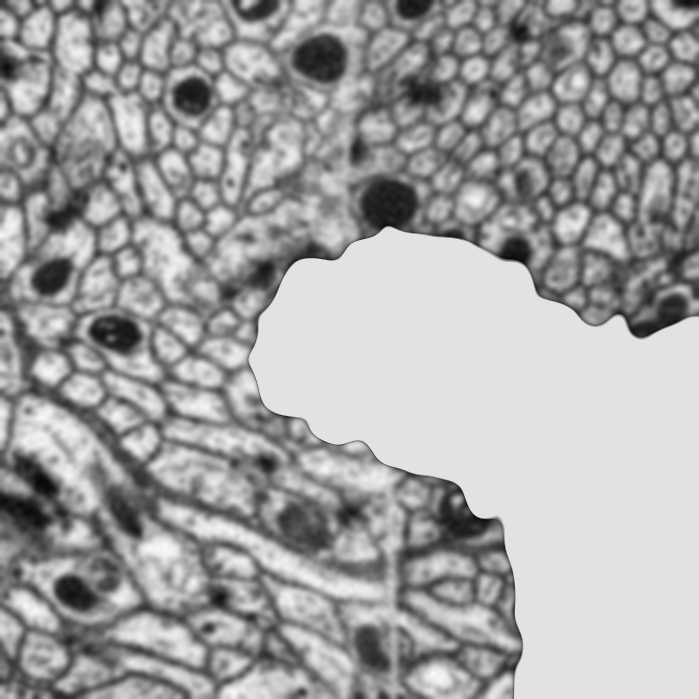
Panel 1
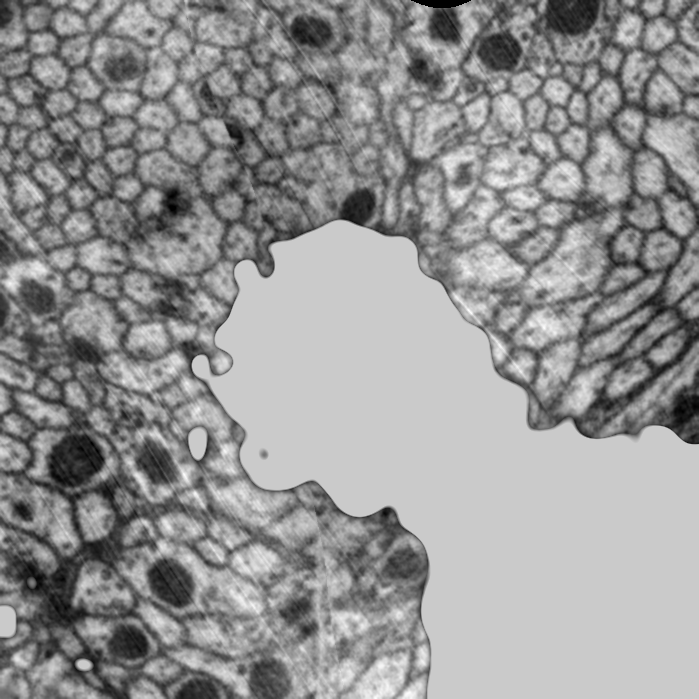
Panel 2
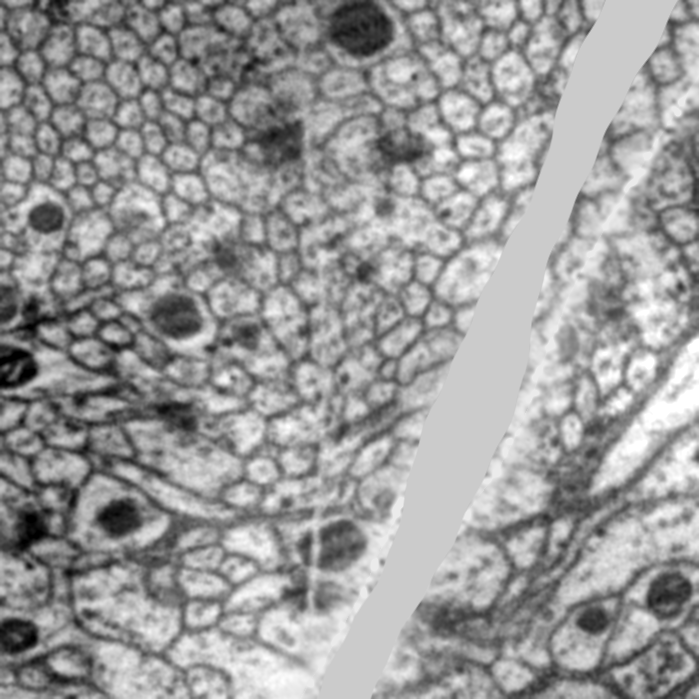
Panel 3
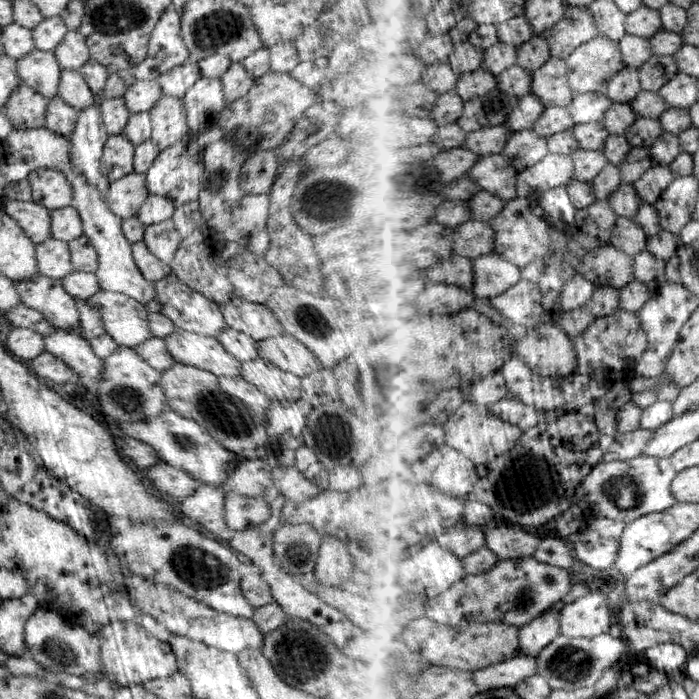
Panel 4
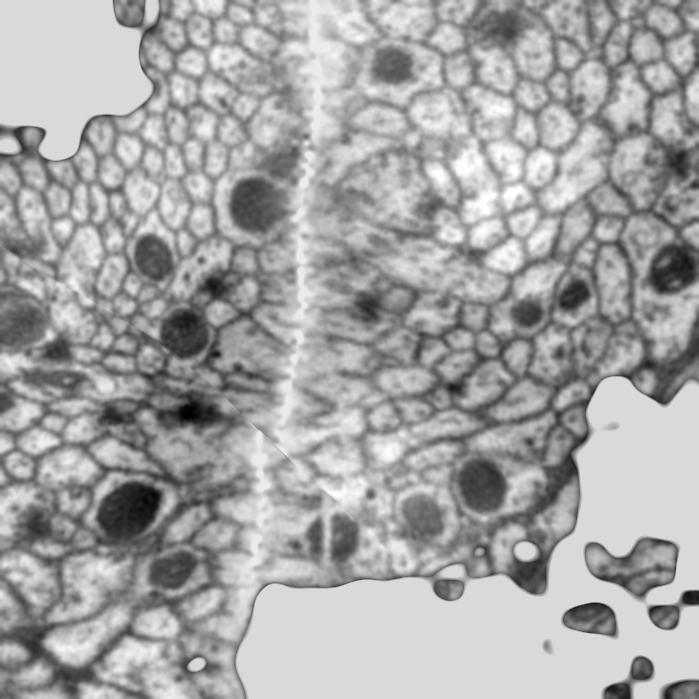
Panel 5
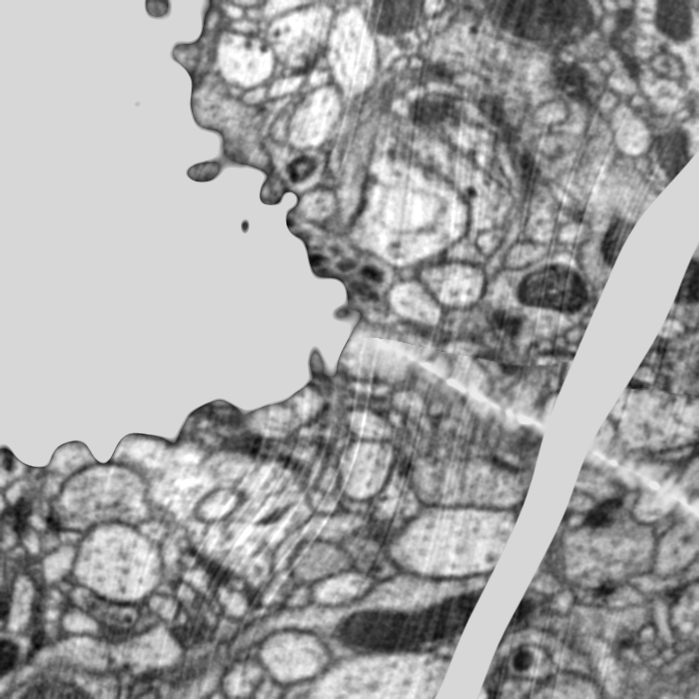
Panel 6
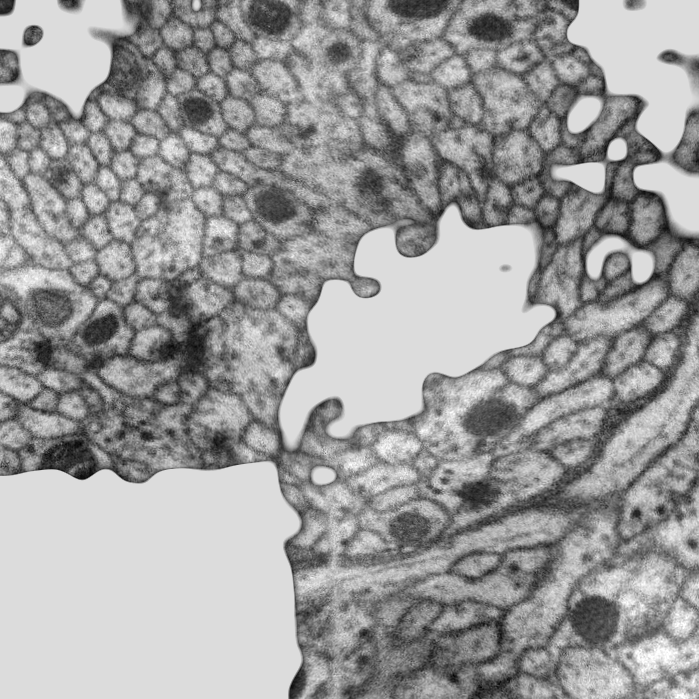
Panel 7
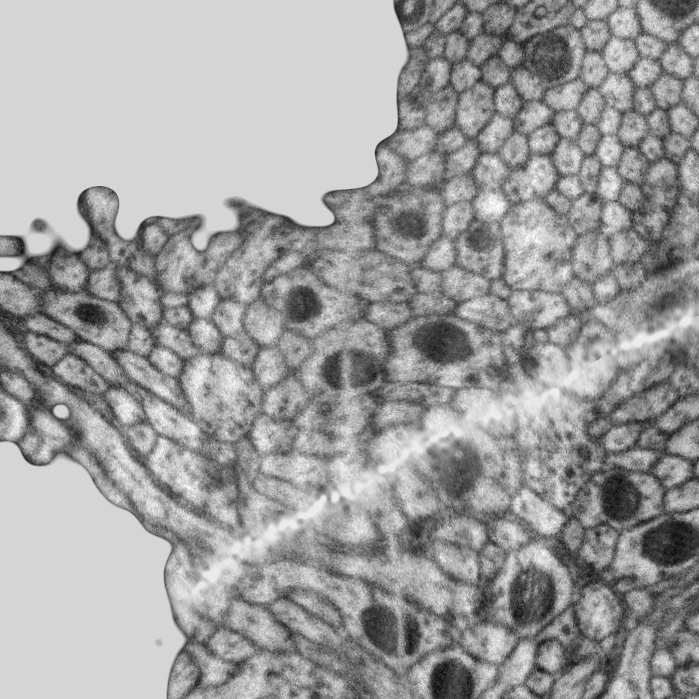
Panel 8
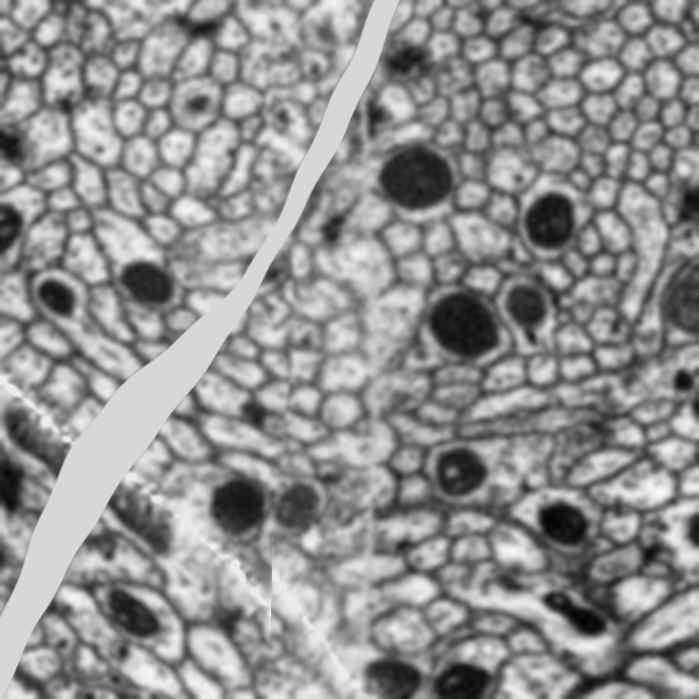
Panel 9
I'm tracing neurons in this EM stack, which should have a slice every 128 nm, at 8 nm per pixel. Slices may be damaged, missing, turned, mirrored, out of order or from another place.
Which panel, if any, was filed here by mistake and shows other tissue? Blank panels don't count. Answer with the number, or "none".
6

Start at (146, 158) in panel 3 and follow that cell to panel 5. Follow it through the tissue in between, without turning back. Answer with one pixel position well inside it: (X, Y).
(172, 208)

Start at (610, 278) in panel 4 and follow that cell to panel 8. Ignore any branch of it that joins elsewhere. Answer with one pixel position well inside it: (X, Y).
(594, 258)

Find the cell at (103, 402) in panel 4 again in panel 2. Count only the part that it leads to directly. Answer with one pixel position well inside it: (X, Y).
(558, 366)

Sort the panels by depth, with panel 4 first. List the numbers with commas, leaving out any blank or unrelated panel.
4, 2, 7, 8, 1, 9, 5, 3

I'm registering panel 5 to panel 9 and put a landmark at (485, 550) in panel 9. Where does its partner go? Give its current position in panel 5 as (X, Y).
(202, 537)

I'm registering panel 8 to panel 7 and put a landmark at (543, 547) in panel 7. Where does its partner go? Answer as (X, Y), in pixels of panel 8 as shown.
(177, 555)

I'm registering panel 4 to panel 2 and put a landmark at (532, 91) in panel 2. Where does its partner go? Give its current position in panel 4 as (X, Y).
(174, 84)

